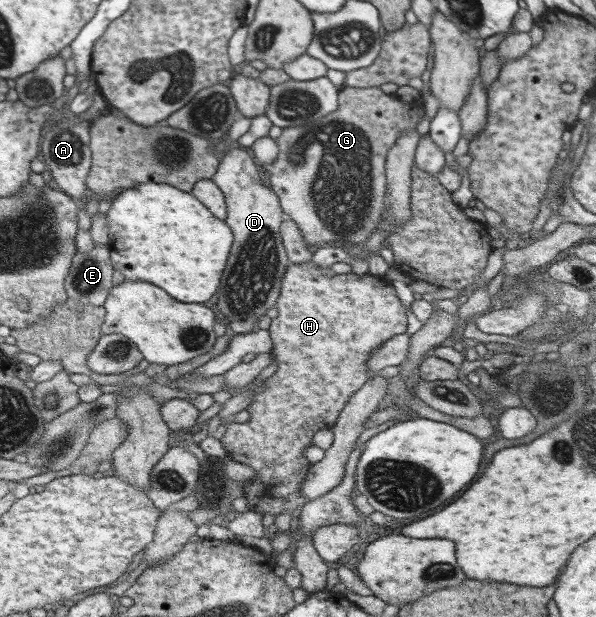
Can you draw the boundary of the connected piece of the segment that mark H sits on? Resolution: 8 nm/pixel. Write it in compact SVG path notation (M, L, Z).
M307 261L301 264L289 264L285 271L284 279L280 283L280 297L276 303L277 316L270 319L268 332L272 341L272 349L269 351L276 362L276 371L267 377L261 391L252 397L246 407L250 418L247 422L236 423L232 420L225 422L225 433L219 439L227 457L237 461L241 465L249 465L255 471L254 484L259 484L257 491L251 491L258 498L257 505L253 505L249 499L249 491L244 491L249 510L261 511L257 513L281 513L289 515L292 539L289 547L295 547L292 554L292 567L297 568L301 574L299 587L305 592L322 591L325 586L325 575L329 567L325 564L312 543L311 532L304 533L299 524L300 510L305 502L304 494L301 494L303 482L307 479L309 466L311 465L303 450L312 445L312 437L318 429L329 428L336 423L337 415L344 409L347 399L352 398L351 393L356 394L361 386L371 381L372 374L366 366L366 359L371 357L371 350L379 347L384 341L394 335L404 335L409 331L409 311L405 309L405 303L397 298L397 291L393 290L393 283L382 276L374 276L369 273L357 275L353 272L335 274L329 267L319 267Z

